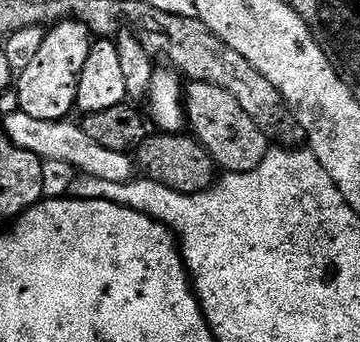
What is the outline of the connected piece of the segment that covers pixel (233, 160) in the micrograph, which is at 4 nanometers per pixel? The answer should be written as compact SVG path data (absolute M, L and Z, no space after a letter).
M189 81L184 91L184 112L191 137L204 147L221 171L245 174L256 170L268 155L268 135L258 124L254 124L254 120L250 120L250 116L246 116L242 104L238 104L230 92L211 86L209 82Z

